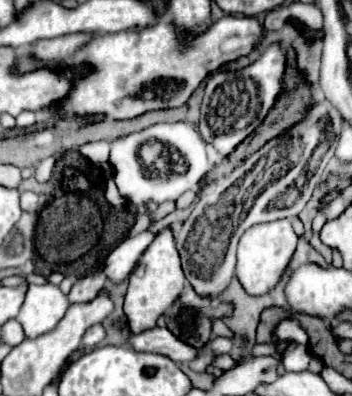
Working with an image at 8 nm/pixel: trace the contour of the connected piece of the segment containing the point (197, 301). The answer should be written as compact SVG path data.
M186 285L184 289L186 293L182 293L176 299L174 307L170 307L170 311L164 313L166 325L178 331L178 335L186 339L190 345L202 347L212 337L210 319L230 315L232 307L228 303L220 303L218 299L214 299L212 303L212 299L196 295L190 285Z

